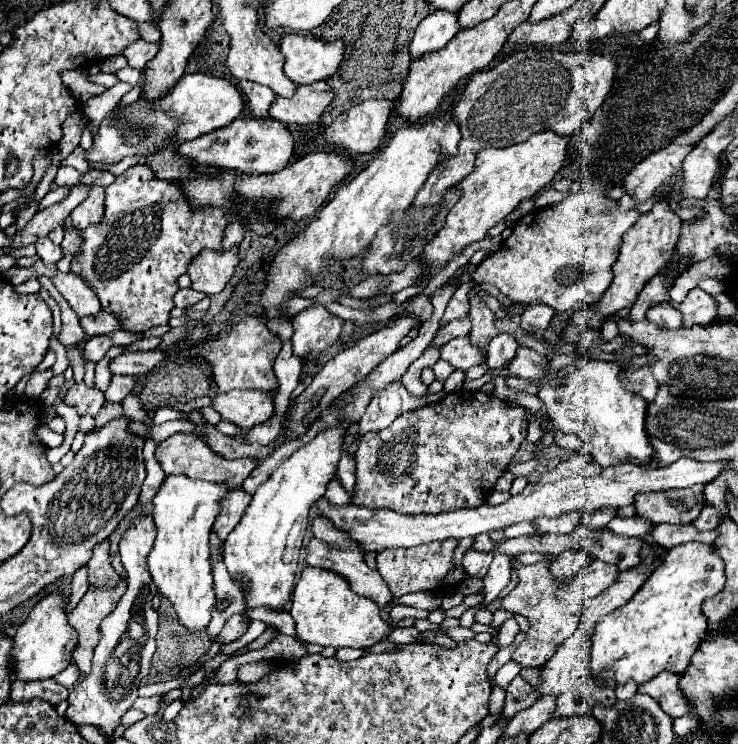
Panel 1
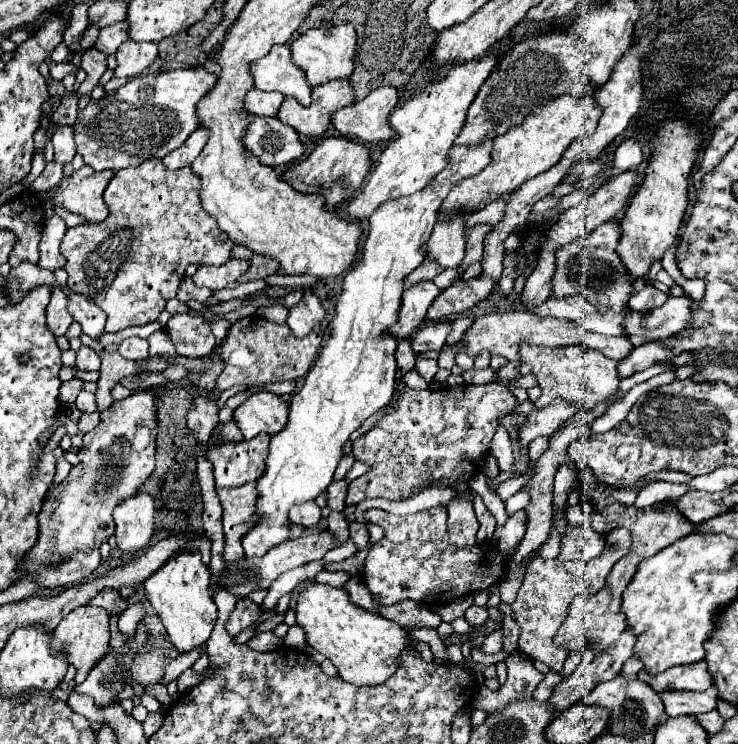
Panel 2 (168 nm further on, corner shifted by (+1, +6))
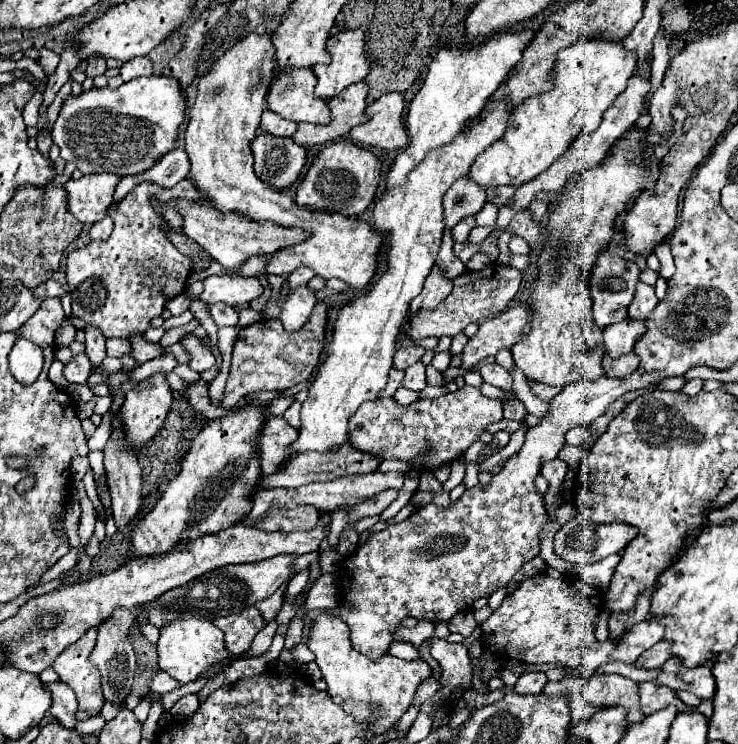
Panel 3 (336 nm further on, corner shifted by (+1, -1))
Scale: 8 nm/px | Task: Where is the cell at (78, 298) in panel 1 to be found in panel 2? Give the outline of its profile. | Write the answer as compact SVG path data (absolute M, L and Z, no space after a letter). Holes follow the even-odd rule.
M69 286L63 288L63 292L69 296L69 314L75 322L81 324L83 334L87 334L93 340L99 340L105 334L105 312L101 312L91 300L87 300L81 294L75 294L69 290Z

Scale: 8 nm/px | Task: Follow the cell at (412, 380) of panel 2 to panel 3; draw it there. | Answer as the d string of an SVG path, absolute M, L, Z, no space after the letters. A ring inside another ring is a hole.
M401 387L401 389L395 393L395 399L397 399L401 405L409 405L409 403L413 403L413 401L417 401L417 399L419 399L419 393L417 393L417 391L411 391L411 389Z

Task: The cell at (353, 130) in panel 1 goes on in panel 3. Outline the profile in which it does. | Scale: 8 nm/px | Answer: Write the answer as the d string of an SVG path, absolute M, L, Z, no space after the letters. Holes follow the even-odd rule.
M385 93L373 101L365 115L369 121L349 131L353 141L379 149L401 149L407 145L407 133L403 129L403 107L405 99L401 93Z

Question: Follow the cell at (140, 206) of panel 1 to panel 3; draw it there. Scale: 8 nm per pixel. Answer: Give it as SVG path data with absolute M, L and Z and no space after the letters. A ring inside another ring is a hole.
M189 179L179 181L171 189L163 189L155 183L135 185L133 193L113 203L107 211L107 215L115 223L115 229L109 235L109 239L91 241L89 245L69 253L65 275L67 275L67 289L73 295L73 315L81 317L89 325L97 325L105 337L129 337L133 333L137 335L145 333L151 325L151 319L163 313L169 299L185 291L185 285L193 271L195 257L183 255L171 241L171 233L183 233L183 215L169 205L169 201L175 199L199 201L199 191L195 191L195 185ZM151 201L157 201L157 207L153 207ZM163 225L169 225L169 231L165 231Z

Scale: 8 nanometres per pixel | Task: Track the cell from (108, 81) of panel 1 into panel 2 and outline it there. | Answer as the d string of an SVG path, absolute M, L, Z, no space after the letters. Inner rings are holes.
M51 62L49 65L49 71L51 78L55 78L55 80L63 80L69 72L77 72L77 68L73 66L72 62L69 63L55 63Z

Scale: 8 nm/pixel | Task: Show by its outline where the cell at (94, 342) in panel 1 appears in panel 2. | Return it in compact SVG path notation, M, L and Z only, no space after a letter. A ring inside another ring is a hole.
M81 346L77 350L77 362L75 362L77 370L99 370L99 366L101 366L101 360L99 360L97 352L93 352L87 346Z

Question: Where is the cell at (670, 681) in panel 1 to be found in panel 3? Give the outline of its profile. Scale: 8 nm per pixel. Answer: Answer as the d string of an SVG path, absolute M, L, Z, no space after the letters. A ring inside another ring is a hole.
M669 659L667 663L671 665L661 667L659 677L655 679L657 687L669 687L673 691L689 691L701 699L713 697L715 691L715 679L711 673L713 661L703 663L703 667L695 667L691 671L683 671L683 667L679 667L679 659Z

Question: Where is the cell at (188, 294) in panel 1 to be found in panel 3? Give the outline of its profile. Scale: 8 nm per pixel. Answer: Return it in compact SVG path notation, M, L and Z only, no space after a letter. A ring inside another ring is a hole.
M213 303L209 305L209 313L213 317L213 321L219 325L219 327L225 327L225 325L237 325L237 311L225 303Z

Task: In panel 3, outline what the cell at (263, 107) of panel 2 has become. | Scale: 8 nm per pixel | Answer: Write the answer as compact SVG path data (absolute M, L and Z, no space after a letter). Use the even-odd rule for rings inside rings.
M265 109L261 115L261 129L271 133L271 135L281 135L281 137L291 137L297 131L297 125L289 119L283 119L279 113Z

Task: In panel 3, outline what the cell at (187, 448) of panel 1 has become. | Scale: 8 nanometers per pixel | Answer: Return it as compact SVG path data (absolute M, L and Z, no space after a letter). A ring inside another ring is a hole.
M351 443L343 447L343 451L335 451L335 455L319 455L317 451L295 455L293 459L287 459L281 469L277 469L271 475L261 475L259 477L259 487L301 487L313 481L333 481L337 477L347 477L347 475L363 475L363 473L373 473L379 467L379 459L371 459L371 455L363 455L361 451L355 451Z

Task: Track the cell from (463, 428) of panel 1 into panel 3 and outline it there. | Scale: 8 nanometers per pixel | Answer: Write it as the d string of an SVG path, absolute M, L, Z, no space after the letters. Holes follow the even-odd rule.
M469 385L457 389L455 393L447 393L439 399L419 399L411 405L399 405L393 397L383 397L383 399L363 403L363 407L359 407L359 411L351 417L351 435L355 435L351 445L381 461L403 459L411 465L411 469L417 469L421 473L437 471L439 467L459 459L459 455L465 453L491 423L501 419L503 419L503 403L499 399L485 397L477 387L469 387Z

